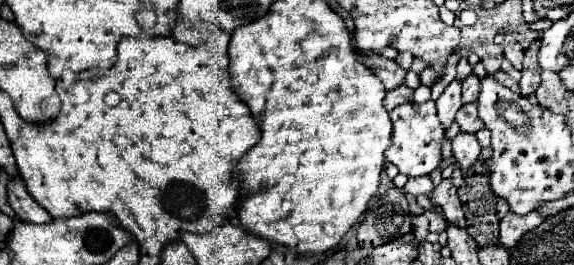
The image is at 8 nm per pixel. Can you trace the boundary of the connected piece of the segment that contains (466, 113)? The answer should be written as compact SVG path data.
M476 102L464 104L464 106L456 112L456 122L458 122L458 126L460 126L460 132L476 134L480 128L484 128L484 124L482 124L482 120L478 118L478 112L476 112Z

